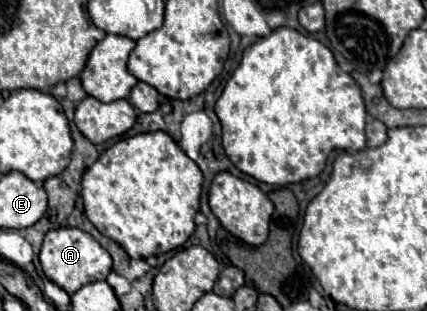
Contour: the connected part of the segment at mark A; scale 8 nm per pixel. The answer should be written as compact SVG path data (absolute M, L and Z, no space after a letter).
M69 226L49 230L45 234L43 244L41 244L41 252L39 252L39 260L41 260L43 274L51 282L61 286L67 294L77 292L83 284L89 284L95 280L105 280L107 274L111 272L109 252L93 236L87 236L87 232L83 232L79 228L69 228Z

